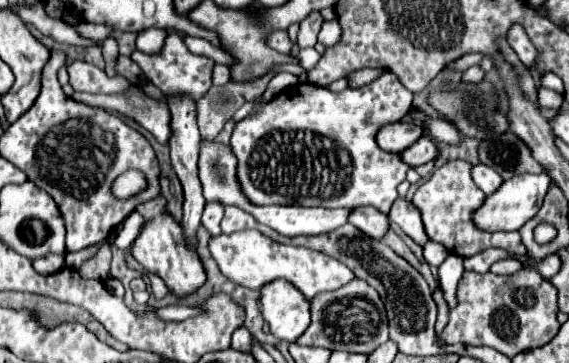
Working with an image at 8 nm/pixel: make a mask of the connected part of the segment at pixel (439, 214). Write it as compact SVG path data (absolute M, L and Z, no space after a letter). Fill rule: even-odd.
M452 160L444 164L442 168L434 170L434 174L416 190L414 194L414 206L422 212L422 222L428 238L432 242L444 244L452 254L458 254L462 258L474 256L486 248L504 248L508 252L526 254L526 246L522 244L518 231L513 232L482 232L476 228L472 216L476 208L480 208L486 200L486 194L474 184L470 176L470 164L464 160Z

